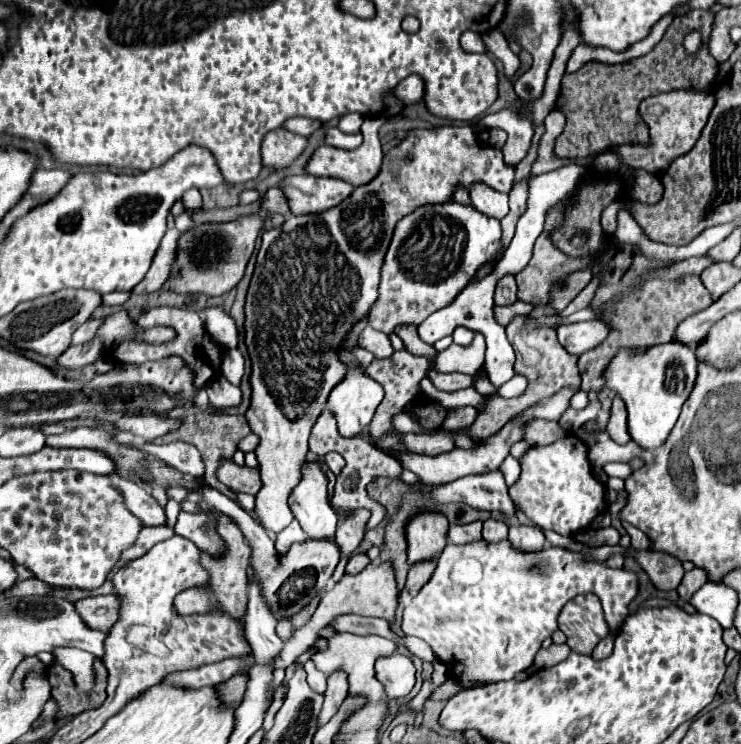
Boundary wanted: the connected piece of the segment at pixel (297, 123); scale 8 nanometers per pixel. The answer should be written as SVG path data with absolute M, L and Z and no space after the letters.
M289 118L283 128L289 130L289 132L295 132L295 134L301 134L301 136L309 136L313 134L317 128L319 128L321 122L317 120L309 120L309 118Z

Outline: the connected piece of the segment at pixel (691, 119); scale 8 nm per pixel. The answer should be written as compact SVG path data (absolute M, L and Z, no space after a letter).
M675 90L667 94L657 94L641 102L639 114L649 126L651 132L651 146L643 148L639 146L639 168L647 170L649 174L663 174L669 164L679 158L681 154L689 152L693 144L697 142L703 126L707 124L707 116L715 104L713 92L693 92L693 90Z

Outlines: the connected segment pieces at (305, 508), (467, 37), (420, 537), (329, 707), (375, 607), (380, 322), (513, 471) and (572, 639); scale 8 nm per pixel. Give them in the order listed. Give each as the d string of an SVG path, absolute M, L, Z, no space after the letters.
M305 464L303 480L293 490L293 496L289 496L289 506L307 538L333 540L337 514L327 502L327 480L319 464Z
M463 32L461 34L461 48L467 52L485 52L485 44L477 32Z
M423 512L409 520L407 528L407 544L409 544L409 564L417 564L421 560L437 560L437 556L447 546L449 524L443 514Z
M333 672L327 678L327 690L325 690L323 710L319 714L319 726L323 726L325 722L329 722L329 718L337 712L337 708L341 706L341 702L347 696L347 690L349 690L349 684L345 680L345 672Z
M369 564L361 574L355 574L355 576L343 574L343 578L323 594L323 598L321 598L315 614L311 616L309 624L299 628L284 644L281 653L273 663L275 670L286 669L292 665L301 654L307 651L307 646L311 646L315 642L319 630L329 626L337 616L341 616L341 614L361 614L361 616L379 616L379 618L385 618L385 620L393 622L395 606L397 606L397 582L395 582L393 568L389 564L375 564L375 566Z
M459 202L417 206L393 230L381 268L379 296L369 310L367 324L385 334L391 334L399 324L421 324L429 314L455 300L477 268L497 254L499 240L499 220L477 212L473 206Z
M507 456L507 458L503 460L503 464L501 464L501 472L503 472L503 476L505 476L505 482L507 482L509 486L511 486L511 484L515 484L515 480L519 478L519 472L521 472L517 458L513 458L513 456Z
M581 594L569 600L559 614L559 630L567 636L567 644L577 654L591 654L595 644L609 634L603 608L597 596Z

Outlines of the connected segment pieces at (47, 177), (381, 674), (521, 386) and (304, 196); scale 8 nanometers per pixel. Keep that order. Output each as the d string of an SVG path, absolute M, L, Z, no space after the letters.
M35 170L25 196L21 198L19 204L15 204L9 210L9 214L15 214L19 218L27 214L35 204L51 200L55 192L59 192L67 184L69 178L71 178L71 172L63 172L63 170Z
M389 654L375 662L377 680L385 686L389 700L405 698L415 684L415 666L403 654Z
M515 376L513 380L509 380L507 384L503 384L503 388L499 388L499 394L503 398L515 398L519 394L523 394L527 388L527 380L525 376Z
M311 174L285 176L279 182L279 188L283 190L289 210L295 216L329 210L339 202L343 202L353 192L353 186L343 180L317 178Z

